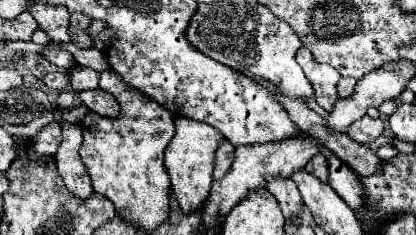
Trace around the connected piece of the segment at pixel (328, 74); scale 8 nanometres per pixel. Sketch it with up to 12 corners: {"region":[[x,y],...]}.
{"region":[[303,47],[295,55],[313,83],[315,101],[331,111],[341,75]]}

